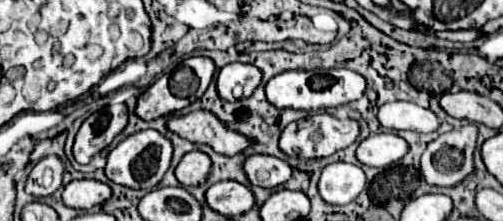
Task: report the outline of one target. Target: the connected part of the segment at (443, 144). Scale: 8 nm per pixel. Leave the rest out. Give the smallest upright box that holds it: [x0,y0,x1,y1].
[421,124,477,186]

